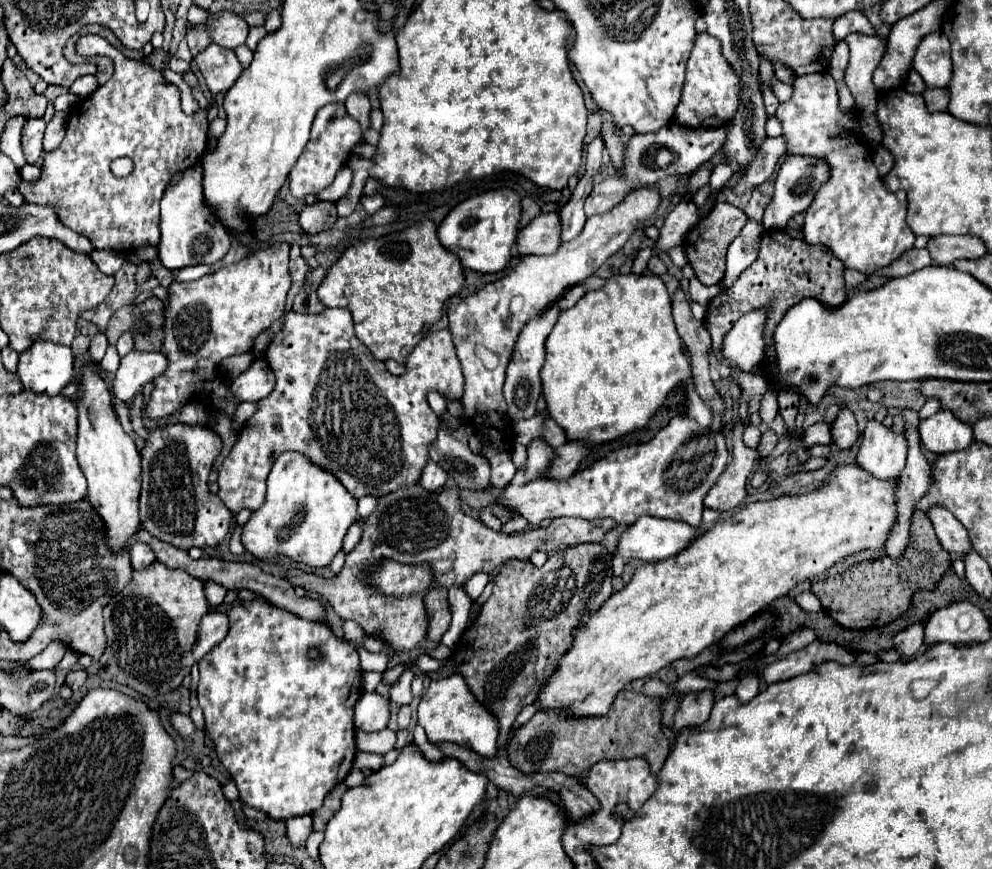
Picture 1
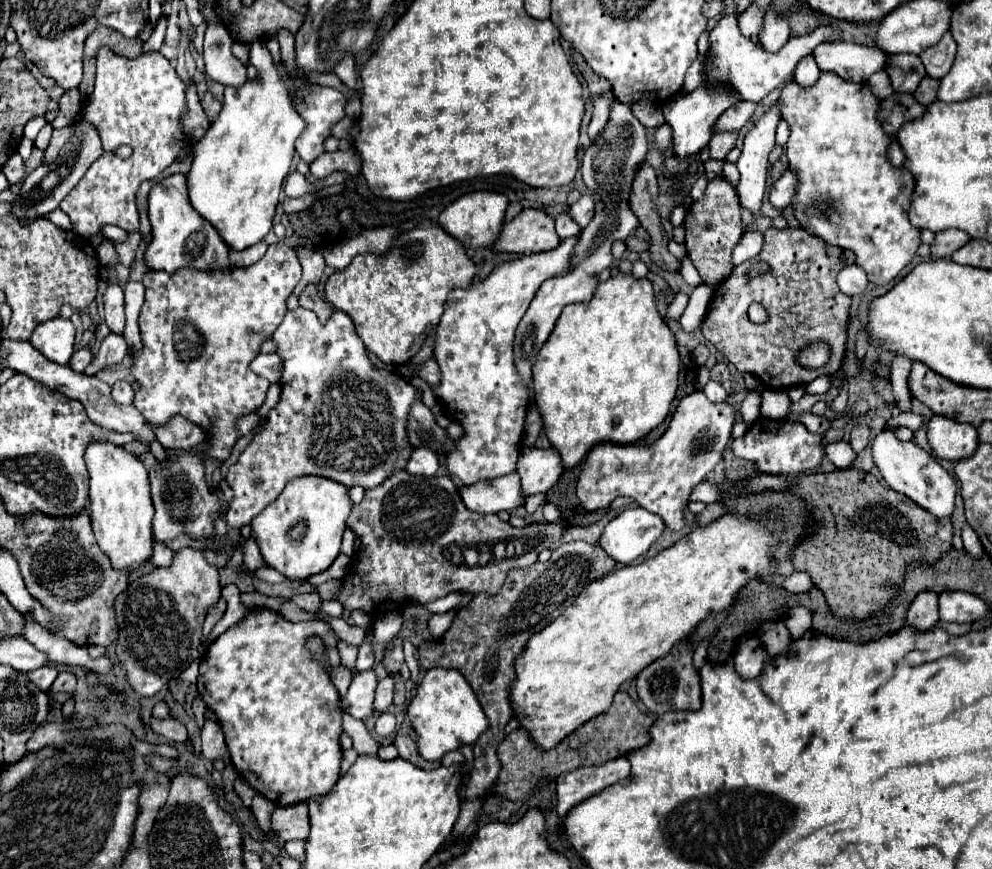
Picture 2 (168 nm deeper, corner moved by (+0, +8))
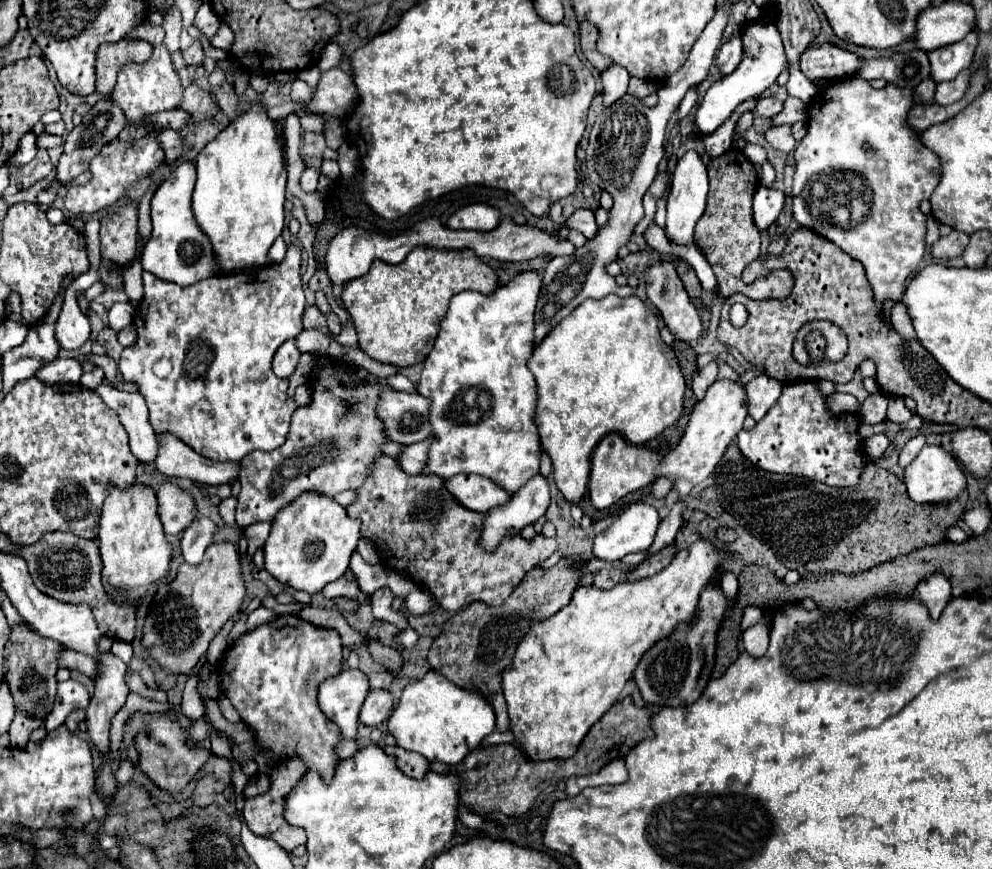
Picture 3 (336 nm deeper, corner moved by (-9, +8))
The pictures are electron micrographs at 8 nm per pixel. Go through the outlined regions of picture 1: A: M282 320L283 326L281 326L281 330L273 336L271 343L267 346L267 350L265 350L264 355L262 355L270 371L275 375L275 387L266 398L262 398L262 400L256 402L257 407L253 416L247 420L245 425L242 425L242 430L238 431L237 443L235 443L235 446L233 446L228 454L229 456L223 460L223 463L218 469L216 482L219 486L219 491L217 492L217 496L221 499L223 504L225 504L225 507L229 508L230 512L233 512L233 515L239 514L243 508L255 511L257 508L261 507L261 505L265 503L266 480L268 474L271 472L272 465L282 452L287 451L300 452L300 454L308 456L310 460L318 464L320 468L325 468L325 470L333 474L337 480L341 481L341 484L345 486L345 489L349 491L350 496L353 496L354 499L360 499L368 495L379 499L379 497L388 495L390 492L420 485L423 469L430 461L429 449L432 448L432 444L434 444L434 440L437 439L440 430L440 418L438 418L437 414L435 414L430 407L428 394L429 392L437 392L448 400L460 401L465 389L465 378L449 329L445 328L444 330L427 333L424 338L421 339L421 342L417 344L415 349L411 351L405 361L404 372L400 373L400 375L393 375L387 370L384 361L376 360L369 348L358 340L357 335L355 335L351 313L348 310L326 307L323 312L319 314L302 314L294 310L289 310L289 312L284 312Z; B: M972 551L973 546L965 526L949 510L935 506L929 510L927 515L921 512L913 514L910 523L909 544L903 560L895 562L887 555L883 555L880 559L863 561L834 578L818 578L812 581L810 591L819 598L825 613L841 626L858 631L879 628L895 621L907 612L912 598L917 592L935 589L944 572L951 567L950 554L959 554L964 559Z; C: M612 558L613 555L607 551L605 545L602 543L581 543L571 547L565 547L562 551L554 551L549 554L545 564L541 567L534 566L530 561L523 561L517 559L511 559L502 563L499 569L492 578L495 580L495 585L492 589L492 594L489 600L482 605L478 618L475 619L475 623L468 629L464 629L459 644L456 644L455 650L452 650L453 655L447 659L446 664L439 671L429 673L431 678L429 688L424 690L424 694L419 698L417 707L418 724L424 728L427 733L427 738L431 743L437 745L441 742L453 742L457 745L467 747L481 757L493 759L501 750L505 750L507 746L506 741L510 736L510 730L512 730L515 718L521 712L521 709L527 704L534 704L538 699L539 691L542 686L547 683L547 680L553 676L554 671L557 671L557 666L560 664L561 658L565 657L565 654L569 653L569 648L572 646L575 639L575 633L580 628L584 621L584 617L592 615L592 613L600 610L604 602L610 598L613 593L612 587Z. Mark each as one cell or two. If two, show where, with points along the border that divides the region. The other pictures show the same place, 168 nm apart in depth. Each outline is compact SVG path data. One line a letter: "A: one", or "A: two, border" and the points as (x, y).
A: one
B: two, border (925, 515), (930, 520), (940, 545), (949, 554)
C: two, border (431, 679), (450, 673), (458, 673), (474, 697), (498, 721), (497, 744), (501, 749)

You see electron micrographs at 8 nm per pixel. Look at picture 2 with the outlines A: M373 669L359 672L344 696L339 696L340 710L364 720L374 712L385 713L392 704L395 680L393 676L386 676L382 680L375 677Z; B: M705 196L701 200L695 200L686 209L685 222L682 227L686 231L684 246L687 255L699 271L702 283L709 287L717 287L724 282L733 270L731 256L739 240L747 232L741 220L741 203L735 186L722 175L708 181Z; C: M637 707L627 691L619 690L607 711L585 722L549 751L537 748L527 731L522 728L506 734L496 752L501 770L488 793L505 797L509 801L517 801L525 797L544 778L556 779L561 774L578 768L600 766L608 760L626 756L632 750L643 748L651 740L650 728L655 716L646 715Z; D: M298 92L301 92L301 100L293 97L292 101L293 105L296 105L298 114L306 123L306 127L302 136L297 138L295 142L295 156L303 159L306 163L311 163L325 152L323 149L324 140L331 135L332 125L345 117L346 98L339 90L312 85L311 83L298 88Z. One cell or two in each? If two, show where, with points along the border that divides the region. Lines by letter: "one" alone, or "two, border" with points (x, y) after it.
A: two, border (378, 680), (372, 702), (372, 709), (374, 711)
B: one
C: one
D: one

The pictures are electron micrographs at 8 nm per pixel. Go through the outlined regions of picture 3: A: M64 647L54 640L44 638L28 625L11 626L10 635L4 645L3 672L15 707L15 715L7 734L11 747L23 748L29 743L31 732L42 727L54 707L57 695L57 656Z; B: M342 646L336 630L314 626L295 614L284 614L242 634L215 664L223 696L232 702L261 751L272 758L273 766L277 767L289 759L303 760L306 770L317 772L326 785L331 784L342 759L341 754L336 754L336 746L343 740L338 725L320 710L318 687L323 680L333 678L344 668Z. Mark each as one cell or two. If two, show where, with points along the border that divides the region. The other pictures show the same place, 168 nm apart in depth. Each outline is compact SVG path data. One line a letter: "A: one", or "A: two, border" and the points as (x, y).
A: two, border (16, 711), (23, 709), (42, 723)
B: one

